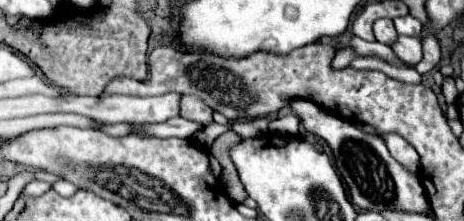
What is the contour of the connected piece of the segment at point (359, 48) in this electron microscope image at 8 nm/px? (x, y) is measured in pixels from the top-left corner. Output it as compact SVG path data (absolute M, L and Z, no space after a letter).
M351 36L349 48L353 48L359 56L381 56L383 60L393 58L393 66L405 66L401 60L395 58L395 52L387 44L381 44L381 42L365 42L365 40L359 40L357 36Z

